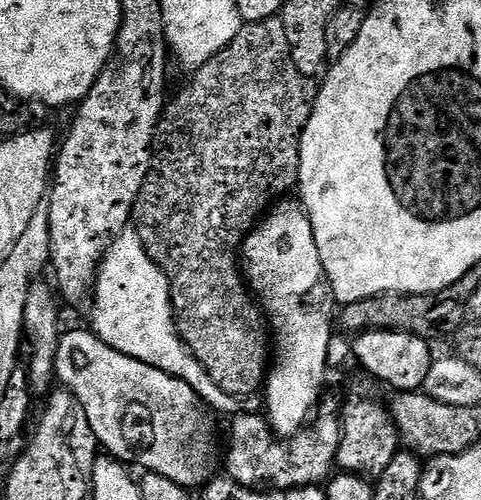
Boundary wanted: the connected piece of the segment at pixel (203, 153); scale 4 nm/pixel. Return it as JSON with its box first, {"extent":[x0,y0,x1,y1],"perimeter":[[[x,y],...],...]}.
{"extent":[133,16,319,400],"perimeter":[[[279,16],[260,22],[246,23],[230,44],[221,48],[217,56],[210,58],[206,64],[198,67],[192,74],[195,75],[191,78],[191,86],[185,87],[175,99],[172,97],[166,103],[166,117],[160,121],[157,141],[151,156],[151,172],[147,175],[145,184],[139,193],[139,199],[135,202],[133,229],[139,235],[145,252],[159,265],[159,271],[166,276],[167,283],[171,285],[171,311],[175,313],[175,331],[178,332],[180,340],[190,350],[191,355],[203,365],[205,372],[209,372],[217,388],[229,392],[237,399],[246,400],[250,394],[255,394],[258,390],[260,393],[269,373],[269,323],[258,301],[253,297],[241,269],[243,241],[255,229],[264,211],[272,205],[270,202],[274,198],[281,197],[282,194],[289,193],[290,190],[292,193],[299,185],[301,136],[303,129],[309,124],[309,116],[313,112],[319,95],[319,86],[312,79],[297,72],[297,64],[293,64],[289,52],[289,36],[285,36],[285,24]]]}

